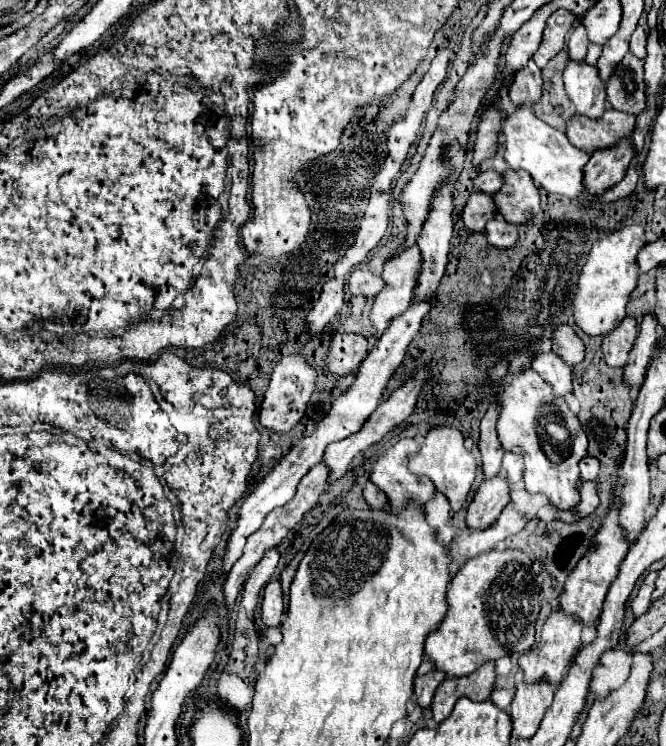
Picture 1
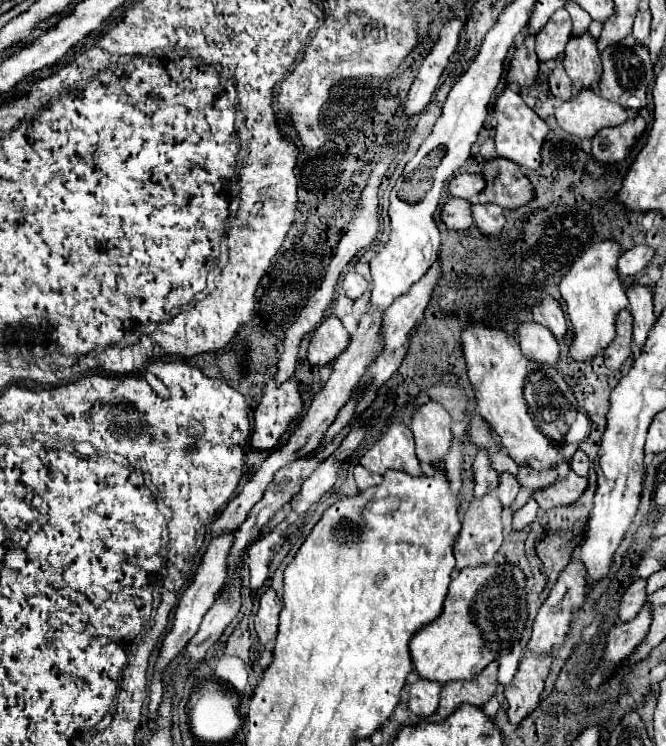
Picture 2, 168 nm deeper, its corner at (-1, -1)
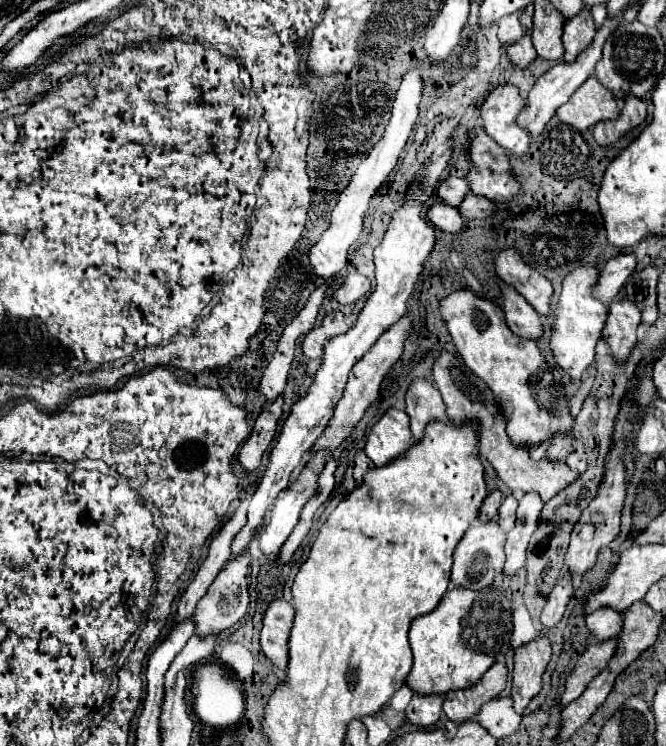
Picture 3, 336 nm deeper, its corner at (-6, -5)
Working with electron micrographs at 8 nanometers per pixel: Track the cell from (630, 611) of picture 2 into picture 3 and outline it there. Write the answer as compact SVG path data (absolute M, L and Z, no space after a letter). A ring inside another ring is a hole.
M600 607L586 617L586 625L596 637L596 641L604 641L616 637L618 631L622 631L622 613L614 611L612 607Z

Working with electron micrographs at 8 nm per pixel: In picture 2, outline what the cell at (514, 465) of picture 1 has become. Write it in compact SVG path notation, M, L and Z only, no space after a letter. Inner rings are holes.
M501 475L501 477L499 477L499 487L495 489L495 495L499 497L505 515L509 513L509 507L513 505L517 493L519 493L519 483L517 483L517 479L515 479L513 475Z

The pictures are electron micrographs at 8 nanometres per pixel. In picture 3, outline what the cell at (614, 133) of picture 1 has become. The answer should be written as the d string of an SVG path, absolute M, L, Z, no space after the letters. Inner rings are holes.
M590 77L574 91L568 103L558 107L556 115L562 123L578 131L586 131L602 119L616 119L618 111L620 105L616 97L610 95L610 91L600 85L596 77Z

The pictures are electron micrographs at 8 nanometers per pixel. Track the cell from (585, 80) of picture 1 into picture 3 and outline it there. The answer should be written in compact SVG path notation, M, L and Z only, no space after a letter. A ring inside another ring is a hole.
M582 9L576 17L566 19L564 35L562 35L566 49L564 61L572 63L590 45L590 41L594 41L594 35L596 35L596 25L588 9Z

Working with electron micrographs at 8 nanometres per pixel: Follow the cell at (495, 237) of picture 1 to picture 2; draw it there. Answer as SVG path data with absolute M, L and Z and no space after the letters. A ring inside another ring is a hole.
M471 201L471 217L473 217L475 225L481 231L485 231L485 235L495 235L505 225L503 209L499 205L493 205L493 203Z

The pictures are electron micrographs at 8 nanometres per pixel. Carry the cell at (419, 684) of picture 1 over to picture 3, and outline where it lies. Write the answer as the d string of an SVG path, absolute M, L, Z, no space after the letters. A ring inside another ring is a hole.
M414 693L410 705L406 707L406 717L418 727L434 725L440 719L440 715L442 715L442 695Z

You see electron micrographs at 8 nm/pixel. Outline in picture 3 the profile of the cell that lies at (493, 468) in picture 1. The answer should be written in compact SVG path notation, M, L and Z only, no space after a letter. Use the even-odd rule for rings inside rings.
M498 489L490 491L490 493L488 493L488 497L484 499L482 507L480 507L480 513L482 513L482 517L484 517L484 519L492 519L492 517L498 513L498 507L500 507L500 503L502 503L502 493L500 493Z

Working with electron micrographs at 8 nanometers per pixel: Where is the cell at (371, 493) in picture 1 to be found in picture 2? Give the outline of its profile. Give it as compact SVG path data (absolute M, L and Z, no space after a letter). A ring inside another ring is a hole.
M357 465L355 467L355 481L357 481L357 487L359 487L359 491L363 491L365 487L369 487L369 485L377 485L377 483L381 483L381 475L377 475L377 473L369 473L363 465Z

